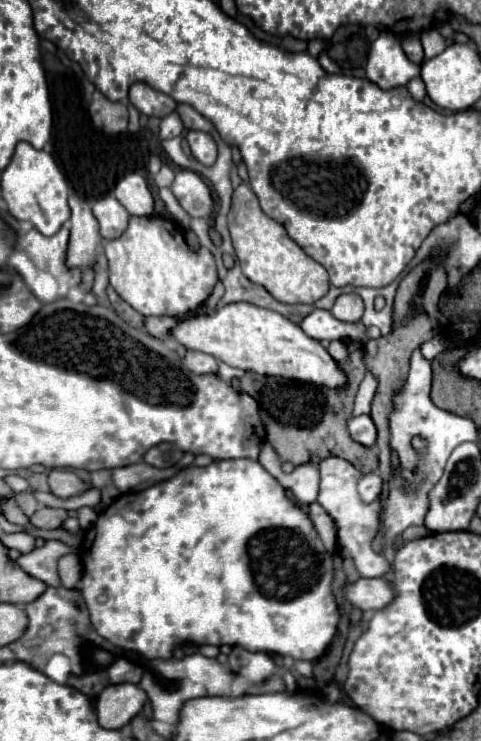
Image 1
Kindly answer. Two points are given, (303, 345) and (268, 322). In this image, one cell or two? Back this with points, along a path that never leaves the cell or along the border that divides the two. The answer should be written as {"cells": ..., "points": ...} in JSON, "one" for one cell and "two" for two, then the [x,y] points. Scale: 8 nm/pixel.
{"cells":"one","points":[[296,344],[276,344]]}

